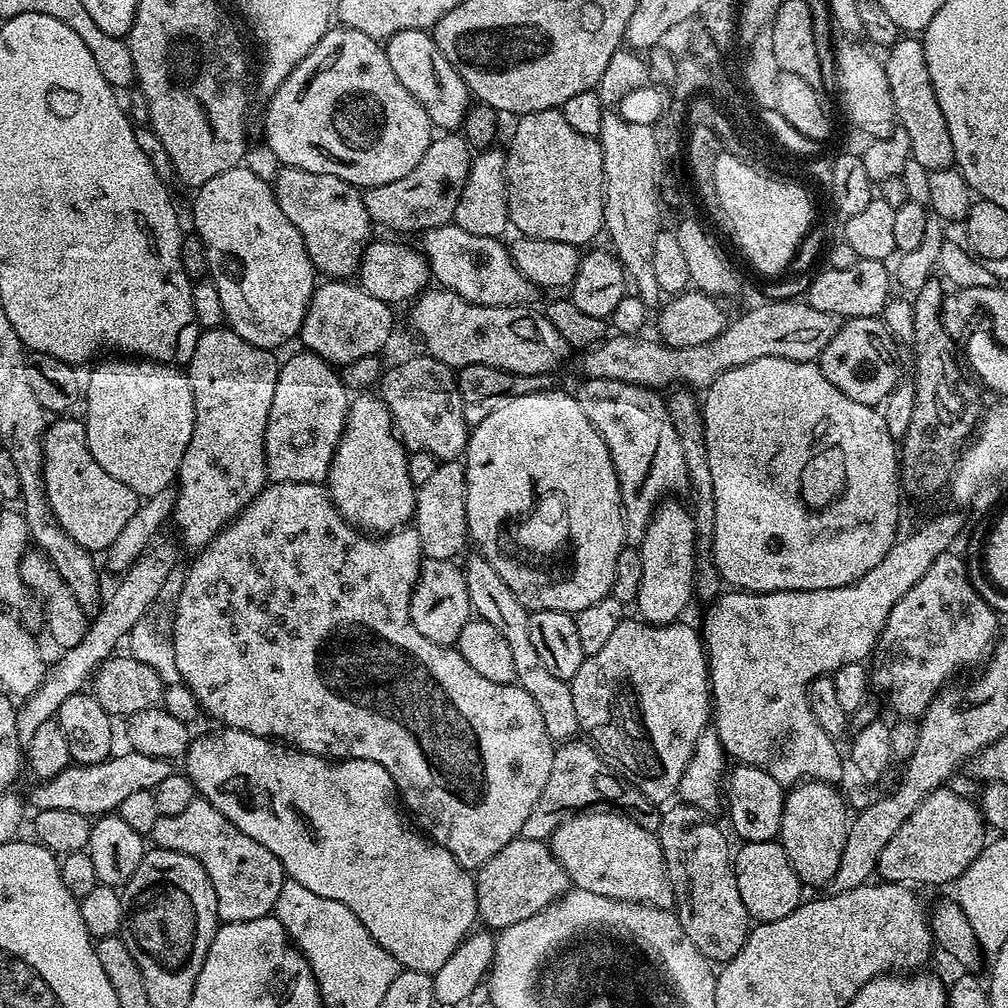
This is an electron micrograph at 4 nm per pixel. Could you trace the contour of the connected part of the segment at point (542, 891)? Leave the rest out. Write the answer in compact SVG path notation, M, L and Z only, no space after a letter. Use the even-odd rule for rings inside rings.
M523 838L511 840L506 846L502 846L498 854L494 854L481 868L475 869L474 879L476 882L476 915L481 925L492 930L514 926L514 922L522 922L522 918L530 918L530 914L538 914L546 906L560 899L570 888L566 870L562 862L554 858L551 847L543 840Z

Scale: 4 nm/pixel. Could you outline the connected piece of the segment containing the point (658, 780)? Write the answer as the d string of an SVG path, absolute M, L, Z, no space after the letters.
M625 618L618 622L612 637L598 654L584 657L578 674L570 681L580 732L601 756L613 765L621 764L628 771L627 783L642 790L642 794L658 806L679 793L682 774L694 754L698 738L709 727L713 711L702 636L684 623L648 624L639 618Z

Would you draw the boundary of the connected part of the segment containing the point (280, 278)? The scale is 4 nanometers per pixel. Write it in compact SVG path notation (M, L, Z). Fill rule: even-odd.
M241 166L210 178L210 182L195 189L193 196L196 196L192 200L194 232L208 248L208 271L218 286L227 327L236 332L238 338L250 342L250 346L259 348L277 350L287 340L295 341L306 318L310 298L318 287L318 273L312 266L302 234L298 234L294 222L282 214L273 185L247 166Z

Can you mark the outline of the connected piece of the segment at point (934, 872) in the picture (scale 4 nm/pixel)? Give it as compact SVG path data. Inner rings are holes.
M941 786L902 822L898 834L886 842L880 855L878 876L884 882L903 882L909 886L916 884L951 885L978 858L983 850L986 821L980 805L975 799L967 800L959 796L952 786Z

